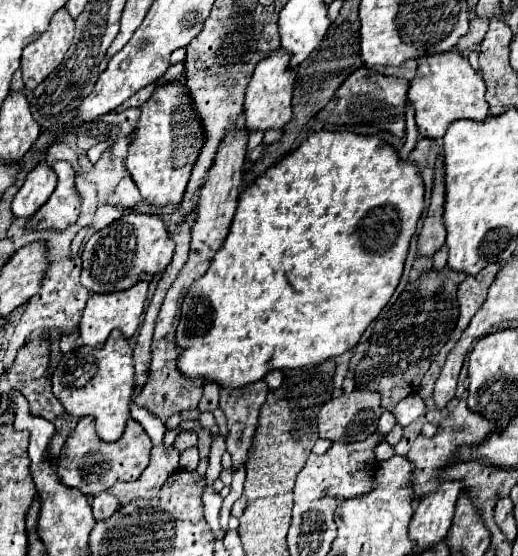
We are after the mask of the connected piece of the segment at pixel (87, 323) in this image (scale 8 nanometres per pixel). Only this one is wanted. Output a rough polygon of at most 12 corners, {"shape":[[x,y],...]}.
{"shape":[[148,277],[120,293],[94,293],[80,319],[84,345],[100,349],[112,329],[130,339]]}

